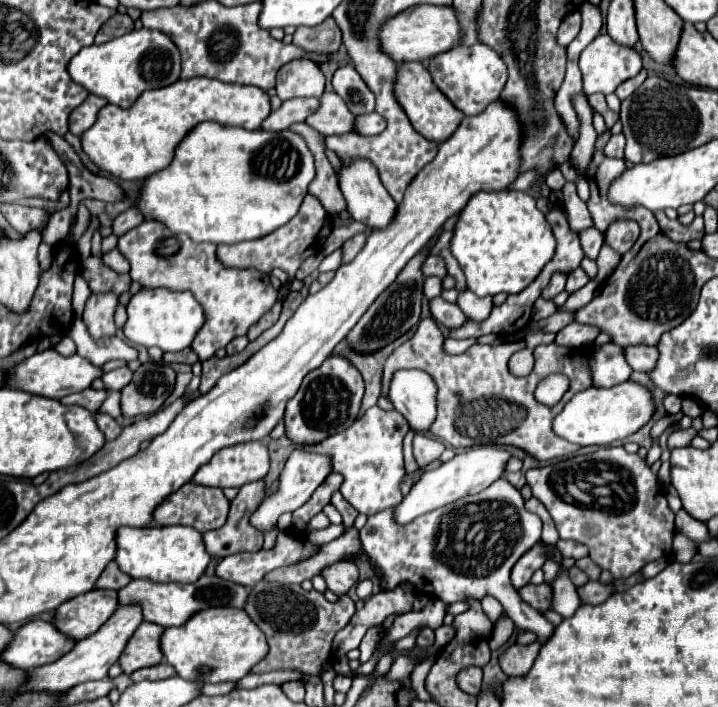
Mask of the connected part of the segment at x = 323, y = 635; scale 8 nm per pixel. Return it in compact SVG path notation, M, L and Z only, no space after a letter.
M258 582L250 590L246 612L266 634L270 644L268 656L258 662L252 672L300 670L304 676L322 676L326 662L332 658L332 640L354 616L356 606L348 594L342 594L336 602L328 602L318 590L304 592L302 586Z

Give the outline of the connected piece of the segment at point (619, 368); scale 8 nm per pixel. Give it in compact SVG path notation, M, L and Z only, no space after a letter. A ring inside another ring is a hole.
M608 342L602 346L590 346L588 366L592 374L592 386L610 388L622 384L632 374L632 368L626 364L622 348Z

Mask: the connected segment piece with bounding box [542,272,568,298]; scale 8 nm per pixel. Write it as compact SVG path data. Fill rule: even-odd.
M556 272L556 276L552 276L552 280L548 282L548 286L544 288L544 292L542 292L542 296L544 298L554 298L558 292L562 292L564 290L564 286L566 286L566 272Z

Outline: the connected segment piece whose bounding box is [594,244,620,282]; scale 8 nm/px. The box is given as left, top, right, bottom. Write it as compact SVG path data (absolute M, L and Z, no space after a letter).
M604 244L598 258L596 258L596 262L598 262L598 274L596 274L594 282L604 282L612 274L612 270L618 266L620 256L614 250L608 250L608 246Z

